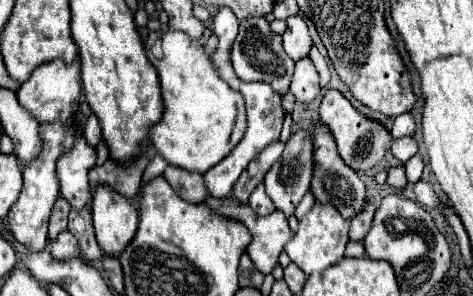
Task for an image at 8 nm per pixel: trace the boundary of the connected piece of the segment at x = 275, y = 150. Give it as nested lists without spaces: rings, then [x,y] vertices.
[[[274,140],[272,144],[268,144],[250,164],[248,168],[242,172],[242,176],[236,182],[234,188],[234,198],[240,202],[248,202],[248,196],[252,194],[252,190],[256,188],[256,184],[260,184],[268,172],[268,168],[280,158],[284,150],[284,142],[282,140]]]

